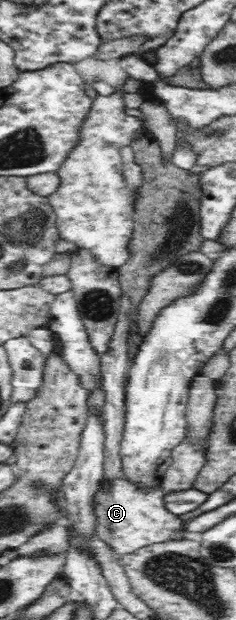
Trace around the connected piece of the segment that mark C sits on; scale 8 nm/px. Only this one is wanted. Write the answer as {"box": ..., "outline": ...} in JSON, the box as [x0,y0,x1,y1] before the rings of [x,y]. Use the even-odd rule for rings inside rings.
{"box":[94,476,195,556],"outline":[[[119,476],[112,483],[103,480],[94,494],[95,533],[112,546],[118,556],[131,554],[150,544],[195,538],[195,534],[184,527],[185,520],[167,510],[164,496],[161,486],[145,488],[128,482],[124,476]]]}

